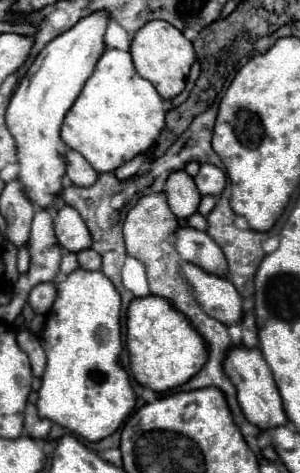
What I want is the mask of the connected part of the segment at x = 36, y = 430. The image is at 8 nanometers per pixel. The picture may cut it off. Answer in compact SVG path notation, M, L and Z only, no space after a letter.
M28 405L26 407L26 421L24 421L24 431L28 437L32 439L44 439L50 431L52 423L48 419L42 419L38 417L38 411L34 405Z

